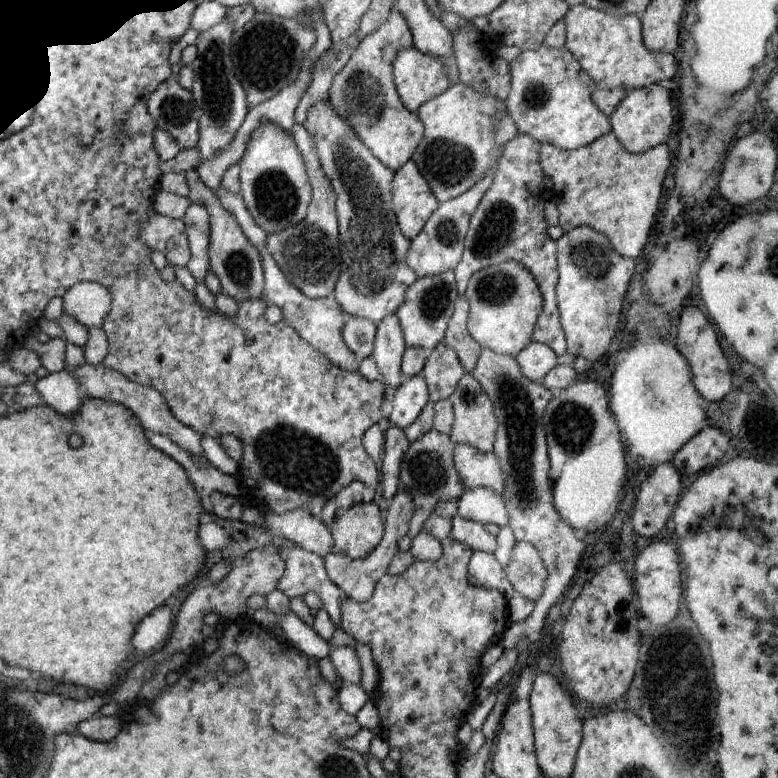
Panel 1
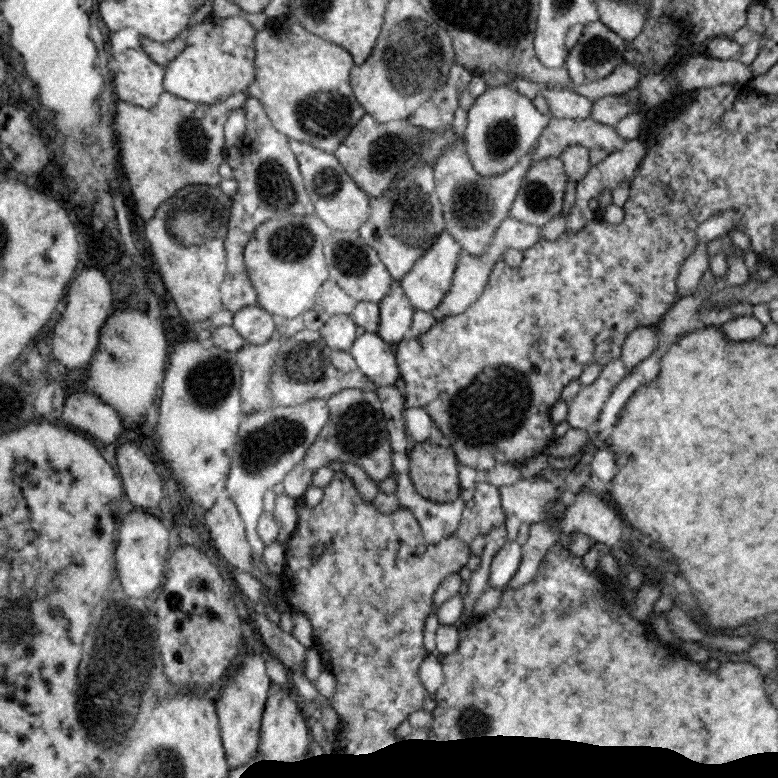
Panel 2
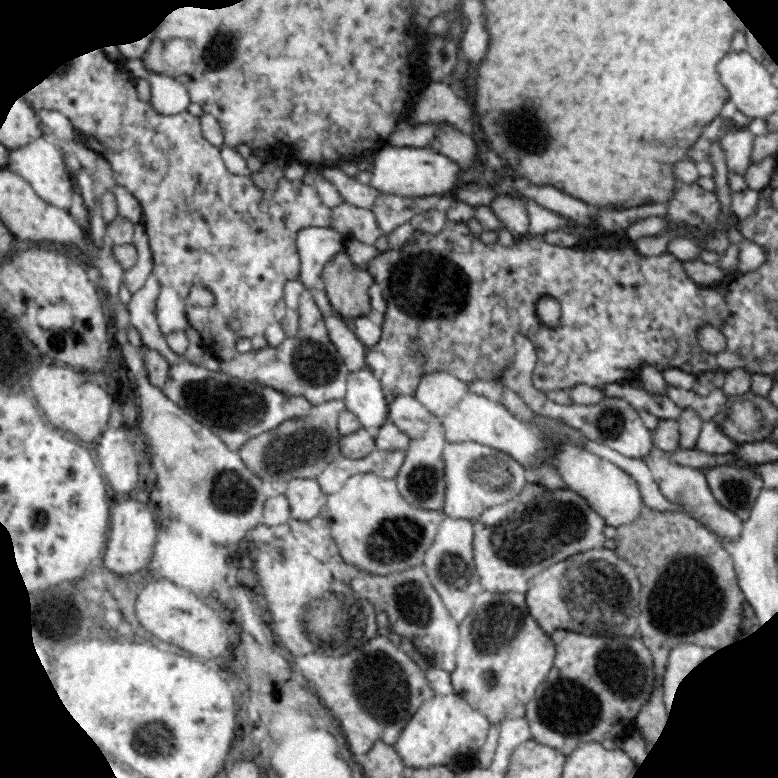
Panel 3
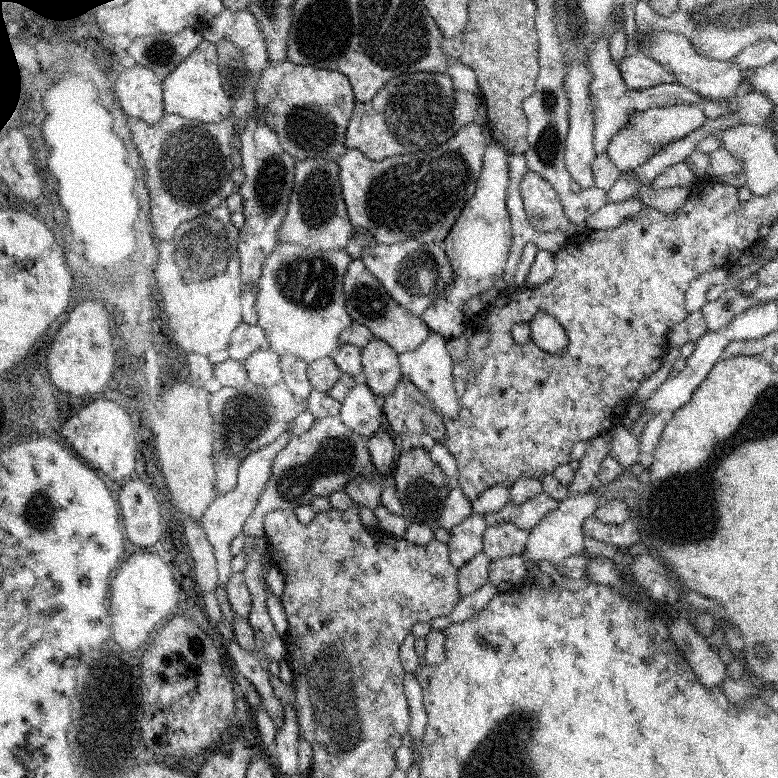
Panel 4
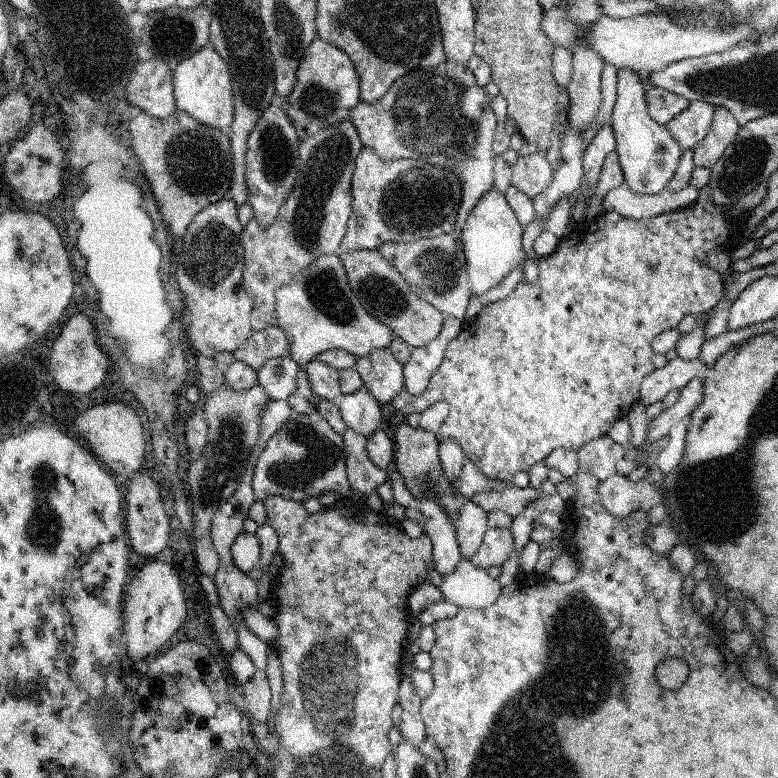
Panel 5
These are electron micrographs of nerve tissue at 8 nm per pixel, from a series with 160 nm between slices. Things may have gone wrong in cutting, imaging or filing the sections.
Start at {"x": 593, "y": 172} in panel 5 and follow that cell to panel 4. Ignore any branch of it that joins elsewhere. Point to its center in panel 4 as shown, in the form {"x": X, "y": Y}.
{"x": 613, "y": 102}

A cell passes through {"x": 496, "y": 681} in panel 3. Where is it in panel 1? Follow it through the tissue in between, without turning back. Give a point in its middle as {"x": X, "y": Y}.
{"x": 459, "y": 146}

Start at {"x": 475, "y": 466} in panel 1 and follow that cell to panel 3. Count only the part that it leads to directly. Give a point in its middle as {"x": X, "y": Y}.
{"x": 236, "y": 410}

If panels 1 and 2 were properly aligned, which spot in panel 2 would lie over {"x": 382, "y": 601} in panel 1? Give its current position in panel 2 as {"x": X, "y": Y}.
{"x": 411, "y": 556}

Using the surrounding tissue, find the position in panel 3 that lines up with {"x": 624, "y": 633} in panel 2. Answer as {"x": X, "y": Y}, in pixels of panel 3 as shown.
{"x": 376, "y": 28}

